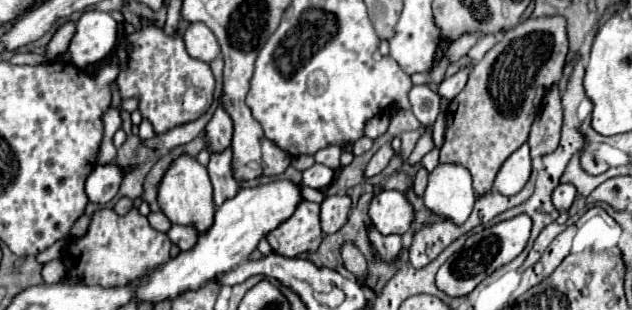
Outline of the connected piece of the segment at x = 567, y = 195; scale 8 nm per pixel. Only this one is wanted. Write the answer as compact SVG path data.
M561 183L561 185L553 191L553 205L555 205L555 209L557 209L557 211L567 211L567 209L573 205L575 195L577 195L577 191L575 191L573 185L569 185L569 183L563 185L563 183Z

